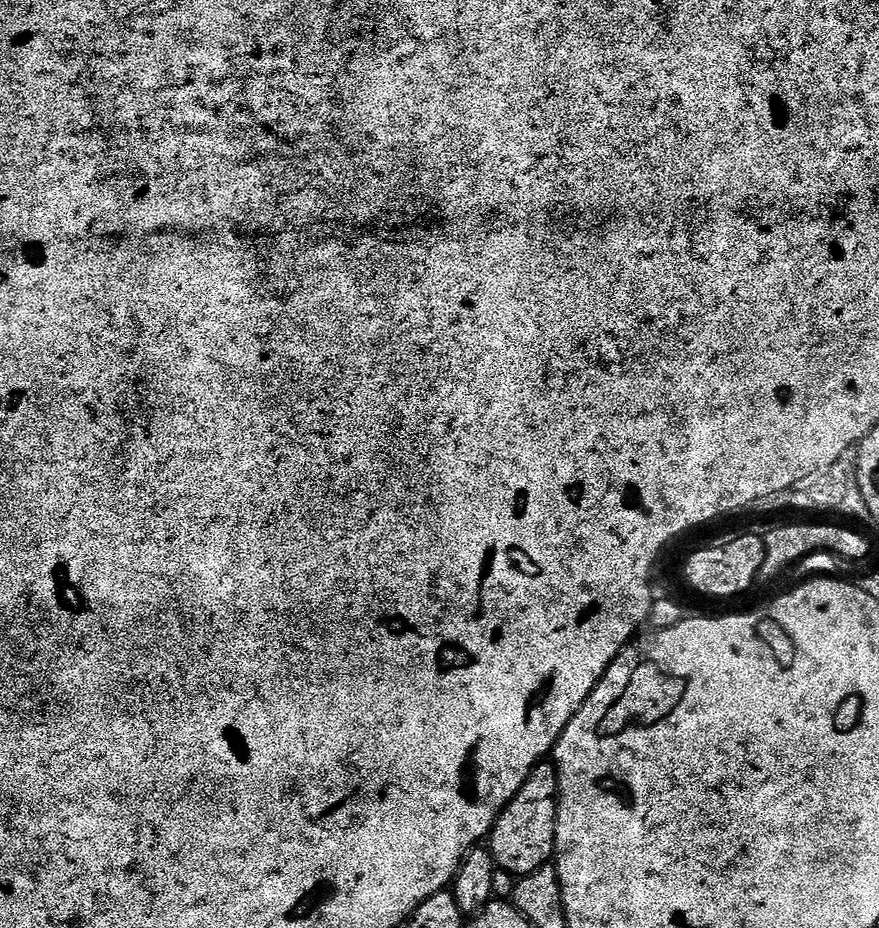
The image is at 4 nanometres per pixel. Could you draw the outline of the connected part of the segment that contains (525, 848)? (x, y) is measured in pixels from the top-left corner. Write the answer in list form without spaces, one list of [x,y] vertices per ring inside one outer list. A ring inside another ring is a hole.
[[[541,762],[526,778],[522,790],[496,817],[486,844],[501,873],[517,878],[538,870],[553,859],[556,850],[556,798],[559,793],[556,765]]]

